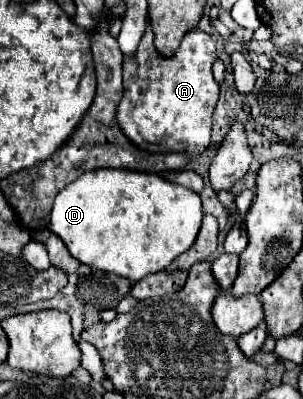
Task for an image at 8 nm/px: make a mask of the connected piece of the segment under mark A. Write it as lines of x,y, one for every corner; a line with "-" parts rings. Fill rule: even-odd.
148,27
138,51
124,57
124,97
116,113
118,125
140,149
152,153
188,151
190,155
198,155
210,143
212,111
220,95
220,85
212,77
212,63
216,59
214,41
208,33
192,29
184,35
178,51
166,59
156,53
152,39
154,35

